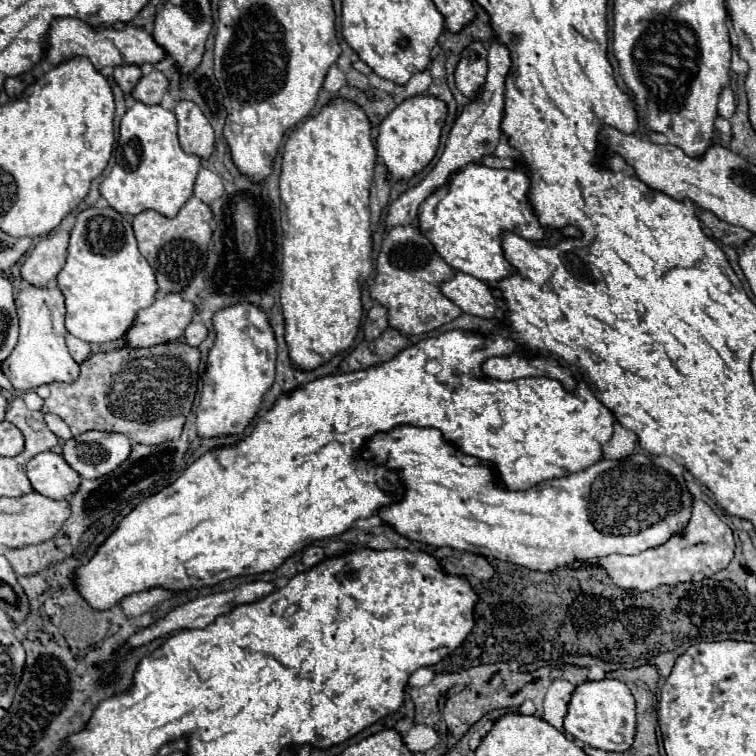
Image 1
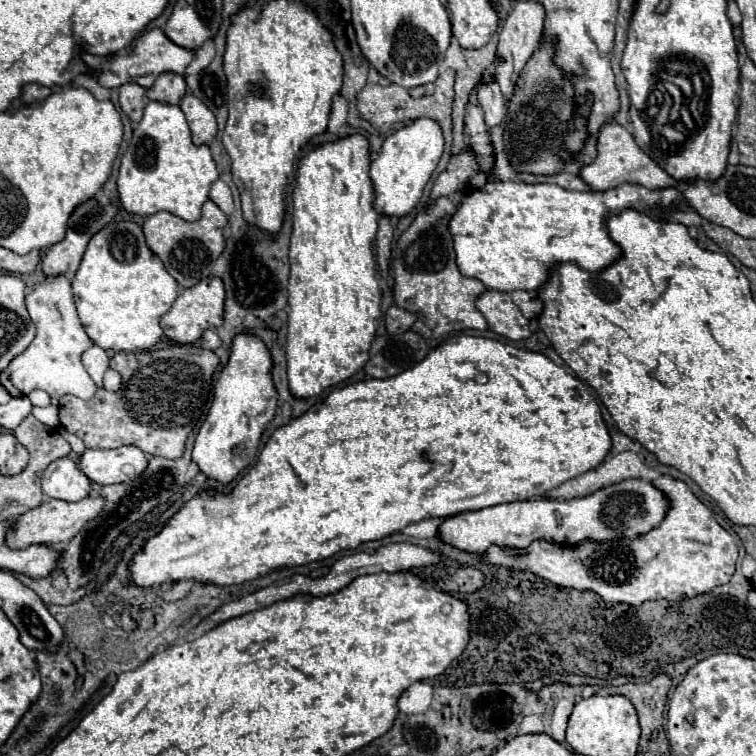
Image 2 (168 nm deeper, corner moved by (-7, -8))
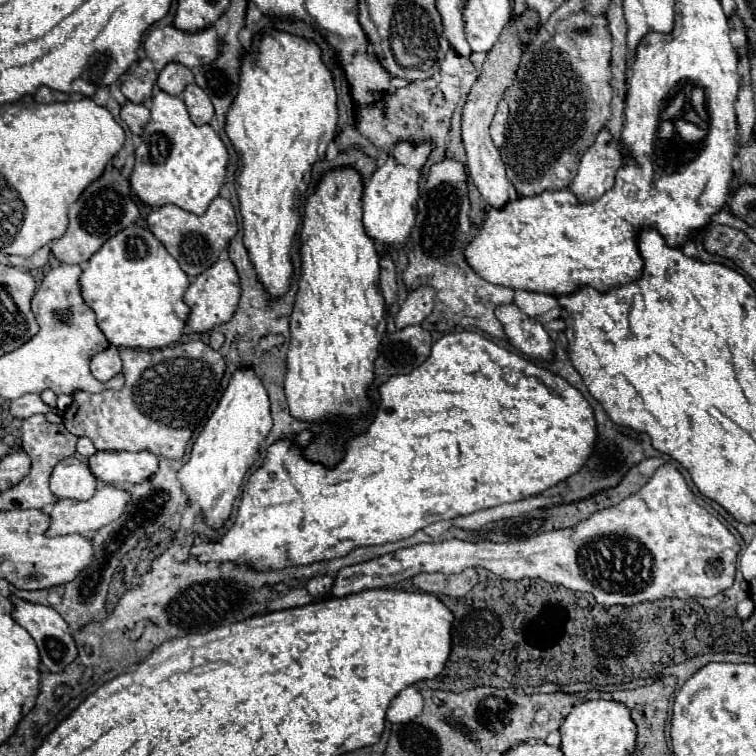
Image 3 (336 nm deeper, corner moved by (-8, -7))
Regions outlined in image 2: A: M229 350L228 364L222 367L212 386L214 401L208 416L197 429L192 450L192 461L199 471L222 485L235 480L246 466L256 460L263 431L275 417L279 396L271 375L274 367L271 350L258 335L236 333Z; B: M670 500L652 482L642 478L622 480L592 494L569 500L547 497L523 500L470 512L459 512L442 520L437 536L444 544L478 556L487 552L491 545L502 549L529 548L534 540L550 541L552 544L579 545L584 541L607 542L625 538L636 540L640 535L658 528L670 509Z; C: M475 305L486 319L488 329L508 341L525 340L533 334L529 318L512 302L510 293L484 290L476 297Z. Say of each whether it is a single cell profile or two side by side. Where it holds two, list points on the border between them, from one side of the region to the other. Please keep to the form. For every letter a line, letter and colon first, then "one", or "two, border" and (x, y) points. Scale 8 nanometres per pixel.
A: one
B: one
C: one

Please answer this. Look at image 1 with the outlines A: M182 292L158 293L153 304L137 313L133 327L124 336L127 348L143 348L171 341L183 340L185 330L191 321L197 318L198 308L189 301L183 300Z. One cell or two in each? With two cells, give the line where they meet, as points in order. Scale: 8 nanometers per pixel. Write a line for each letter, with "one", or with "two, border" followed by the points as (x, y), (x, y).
A: one

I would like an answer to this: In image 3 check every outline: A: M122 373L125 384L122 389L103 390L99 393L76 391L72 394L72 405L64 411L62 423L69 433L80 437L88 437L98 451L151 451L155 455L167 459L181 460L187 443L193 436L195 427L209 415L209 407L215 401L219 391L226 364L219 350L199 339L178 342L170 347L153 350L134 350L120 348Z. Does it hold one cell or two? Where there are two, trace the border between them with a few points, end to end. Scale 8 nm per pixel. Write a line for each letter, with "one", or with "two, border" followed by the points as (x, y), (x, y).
A: one

